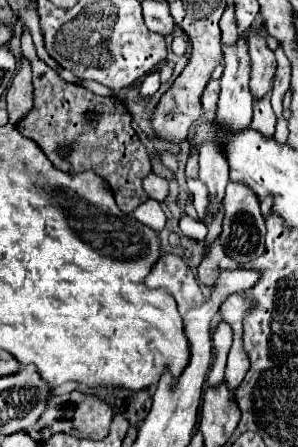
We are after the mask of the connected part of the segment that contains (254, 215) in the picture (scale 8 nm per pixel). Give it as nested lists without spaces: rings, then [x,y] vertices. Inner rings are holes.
[[[230,182],[226,186],[226,196],[224,196],[224,224],[222,224],[222,234],[220,234],[220,242],[226,250],[226,254],[244,264],[250,262],[254,258],[258,258],[260,254],[264,254],[264,236],[266,236],[266,226],[264,226],[264,216],[260,212],[260,202],[258,196],[248,190],[248,186],[244,186],[242,182]]]

